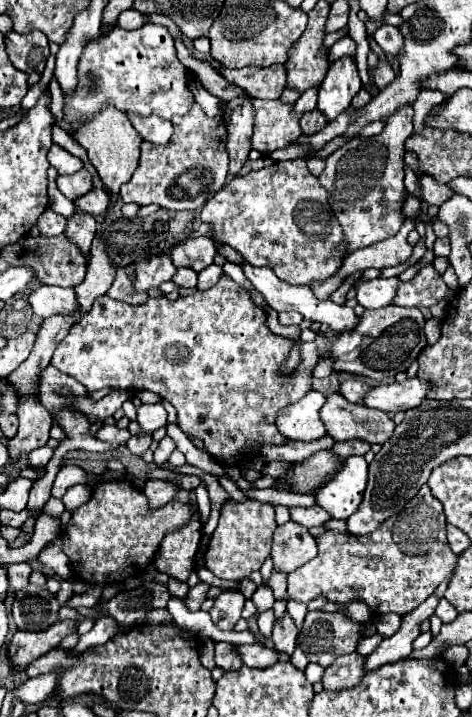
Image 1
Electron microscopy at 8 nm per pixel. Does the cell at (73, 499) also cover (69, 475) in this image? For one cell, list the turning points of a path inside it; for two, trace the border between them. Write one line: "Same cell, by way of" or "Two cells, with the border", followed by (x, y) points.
Two cells, with the border (62, 498), (63, 495), (65, 495), (65, 493), (67, 492), (67, 489), (69, 489), (69, 487), (72, 487), (77, 483), (89, 484)

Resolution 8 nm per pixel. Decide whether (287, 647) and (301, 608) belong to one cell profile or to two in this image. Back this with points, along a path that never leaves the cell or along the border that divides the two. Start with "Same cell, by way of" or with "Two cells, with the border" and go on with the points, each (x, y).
Two cells, with the border (286, 612), (289, 612), (289, 615), (291, 615), (293, 621), (295, 622), (295, 625), (298, 627), (299, 630)

